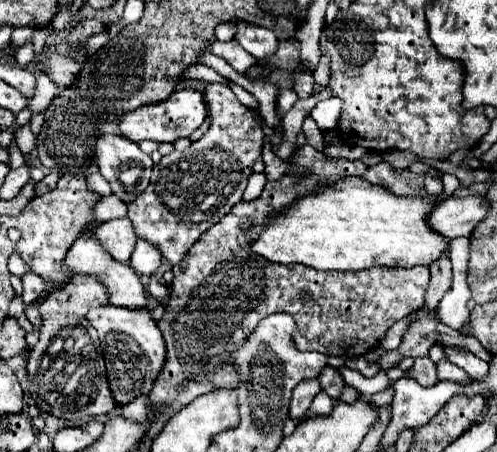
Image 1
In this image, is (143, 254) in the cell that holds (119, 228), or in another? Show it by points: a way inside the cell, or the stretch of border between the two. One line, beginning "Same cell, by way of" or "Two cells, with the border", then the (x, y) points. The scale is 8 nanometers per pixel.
Two cells, with the border (128, 264), (130, 257), (132, 256), (134, 249), (136, 248), (136, 243), (139, 238)

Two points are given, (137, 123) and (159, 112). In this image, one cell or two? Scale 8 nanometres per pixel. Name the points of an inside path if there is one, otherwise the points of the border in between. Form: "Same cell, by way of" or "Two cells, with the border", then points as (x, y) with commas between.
Same cell, by way of (145, 115)

